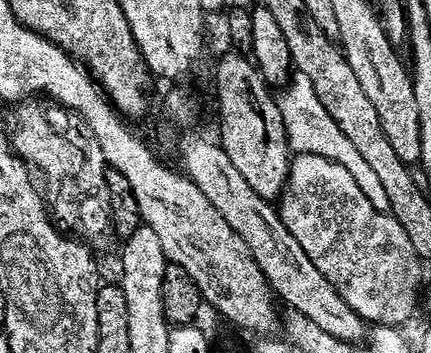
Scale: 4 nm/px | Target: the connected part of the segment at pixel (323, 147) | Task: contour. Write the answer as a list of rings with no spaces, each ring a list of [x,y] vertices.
[[[299,75],[293,76],[284,91],[284,98],[281,96],[278,104],[286,127],[289,150],[296,155],[305,153],[325,157],[346,167],[346,171],[350,171],[350,175],[354,175],[358,187],[362,187],[362,195],[366,195],[366,199],[370,199],[372,206],[380,213],[389,212],[390,199],[386,199],[386,190],[382,188],[378,174],[370,168],[370,163],[366,163],[366,159],[362,159],[362,155],[358,155],[354,143],[350,143],[350,139],[346,139],[346,135],[342,135],[338,123],[334,123],[334,119],[330,119],[330,111],[326,111],[326,107],[322,107],[322,99],[318,99],[310,79]]]

